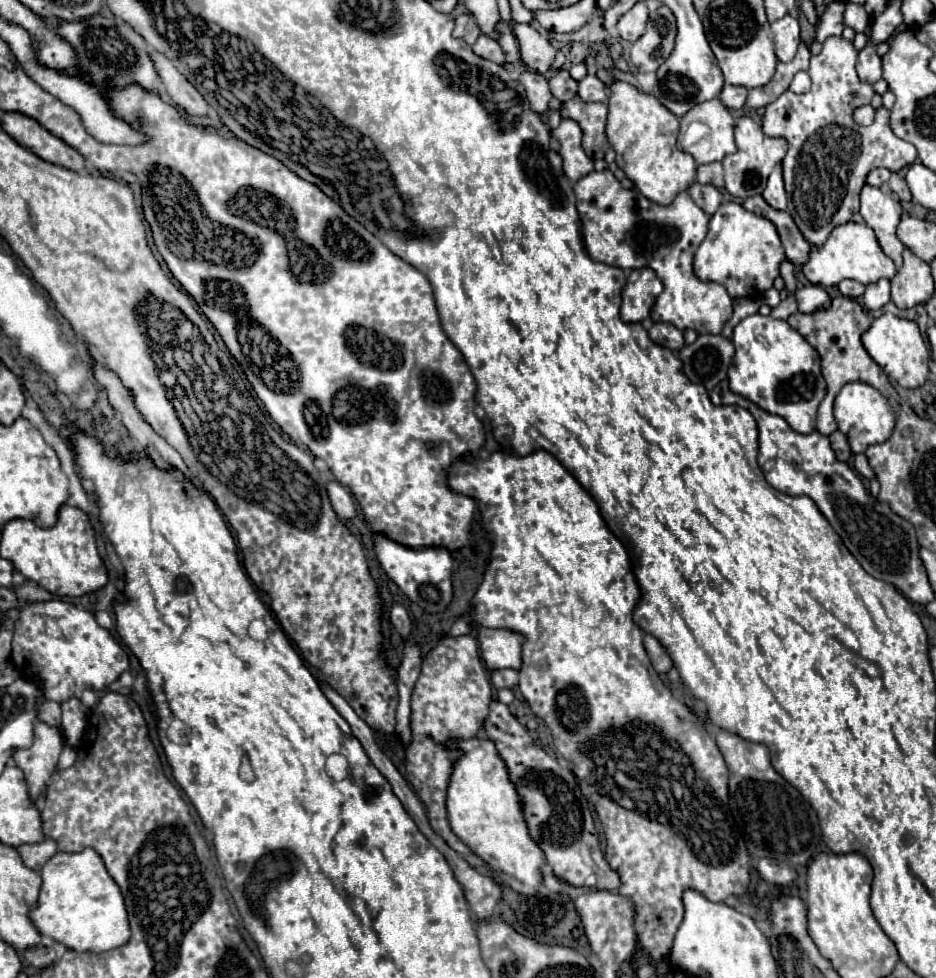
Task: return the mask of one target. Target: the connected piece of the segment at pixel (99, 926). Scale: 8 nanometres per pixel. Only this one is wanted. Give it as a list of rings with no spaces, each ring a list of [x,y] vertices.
[[[85,848],[83,852],[75,852],[75,854],[57,852],[41,868],[41,878],[43,878],[43,884],[39,890],[37,906],[29,910],[29,918],[41,936],[47,936],[75,952],[107,952],[129,942],[131,930],[129,930],[127,910],[125,910],[121,890],[105,870],[101,856],[93,848]]]

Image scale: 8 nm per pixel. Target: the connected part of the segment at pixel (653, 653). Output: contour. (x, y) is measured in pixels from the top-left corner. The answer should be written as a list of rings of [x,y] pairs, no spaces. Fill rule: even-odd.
[[[645,634],[645,640],[643,640],[643,644],[645,644],[645,650],[647,650],[647,654],[649,654],[649,658],[651,658],[651,664],[653,664],[653,668],[659,672],[659,674],[667,674],[669,670],[671,670],[671,658],[669,658],[669,654],[665,652],[665,648],[651,636],[651,634]]]

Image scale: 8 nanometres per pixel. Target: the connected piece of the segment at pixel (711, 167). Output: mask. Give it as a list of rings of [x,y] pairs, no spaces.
[[[721,162],[697,166],[697,182],[699,184],[711,184],[715,188],[723,188],[723,166],[721,166]]]

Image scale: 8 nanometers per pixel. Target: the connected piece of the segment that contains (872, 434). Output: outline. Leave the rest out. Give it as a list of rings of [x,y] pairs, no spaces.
[[[851,382],[841,388],[841,392],[835,398],[835,420],[839,424],[839,430],[847,436],[853,454],[861,454],[869,446],[889,440],[895,428],[895,416],[887,398],[879,390],[863,382]]]

